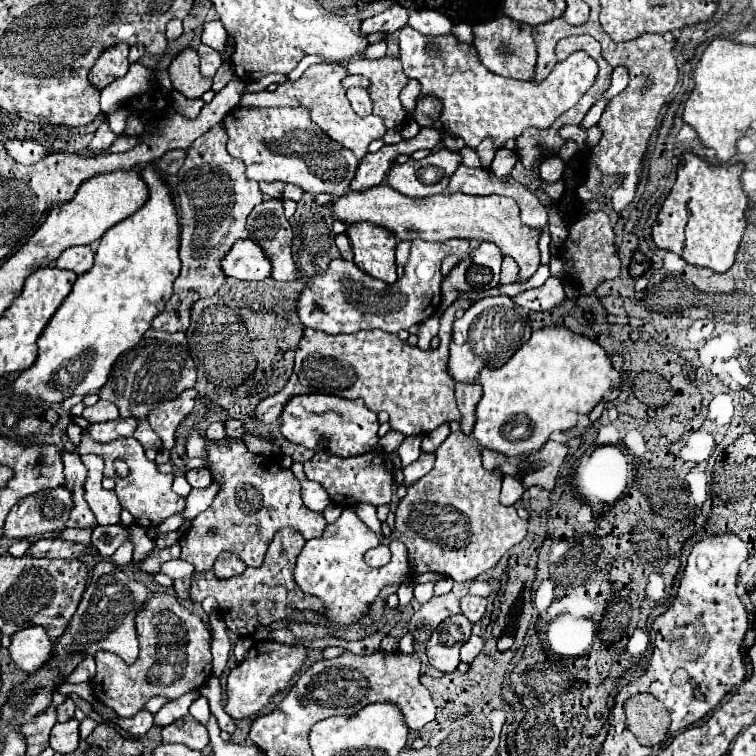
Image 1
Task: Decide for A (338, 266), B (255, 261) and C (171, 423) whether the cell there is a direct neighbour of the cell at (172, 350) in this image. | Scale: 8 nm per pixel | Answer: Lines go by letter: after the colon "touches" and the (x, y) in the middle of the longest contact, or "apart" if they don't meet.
A: apart
B: apart
C: touches (160, 403)

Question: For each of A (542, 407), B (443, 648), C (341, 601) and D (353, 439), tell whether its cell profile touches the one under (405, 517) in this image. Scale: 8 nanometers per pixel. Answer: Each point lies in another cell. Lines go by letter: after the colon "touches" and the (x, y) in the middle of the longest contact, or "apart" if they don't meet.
A: touches (477, 441)
B: apart
C: touches (408, 562)
D: apart

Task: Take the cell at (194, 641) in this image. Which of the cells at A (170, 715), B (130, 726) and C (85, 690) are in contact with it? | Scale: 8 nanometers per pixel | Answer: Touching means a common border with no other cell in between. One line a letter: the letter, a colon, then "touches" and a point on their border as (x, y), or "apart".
A: touches (183, 694)
B: touches (132, 716)
C: touches (93, 691)

